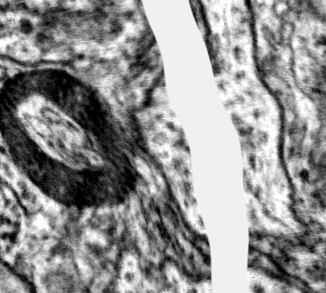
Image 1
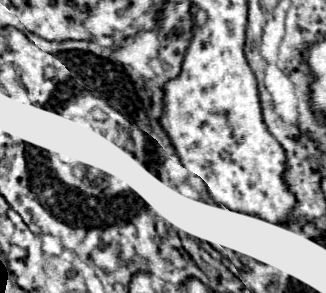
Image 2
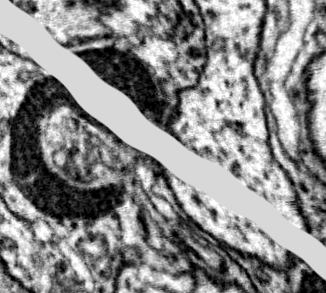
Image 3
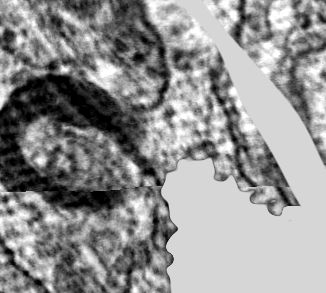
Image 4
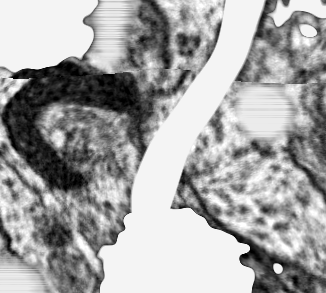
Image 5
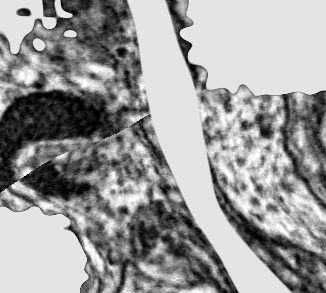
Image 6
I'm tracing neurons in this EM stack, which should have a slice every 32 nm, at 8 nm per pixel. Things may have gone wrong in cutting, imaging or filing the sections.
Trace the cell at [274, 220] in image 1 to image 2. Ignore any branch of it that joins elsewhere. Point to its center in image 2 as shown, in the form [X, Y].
[212, 113]

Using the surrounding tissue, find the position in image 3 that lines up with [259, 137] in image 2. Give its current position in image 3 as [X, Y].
[265, 159]

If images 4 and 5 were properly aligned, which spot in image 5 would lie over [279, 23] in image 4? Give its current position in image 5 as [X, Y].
[300, 45]

